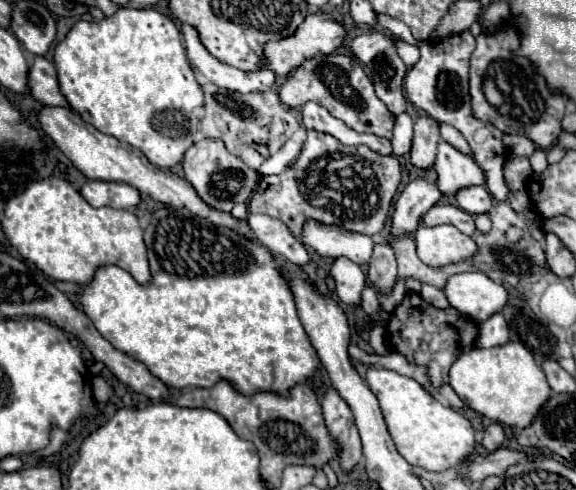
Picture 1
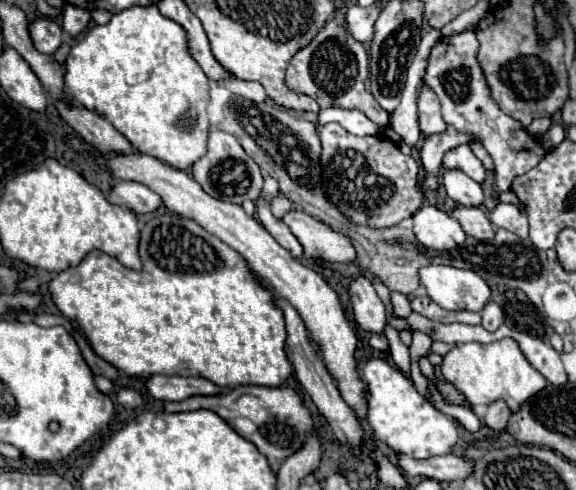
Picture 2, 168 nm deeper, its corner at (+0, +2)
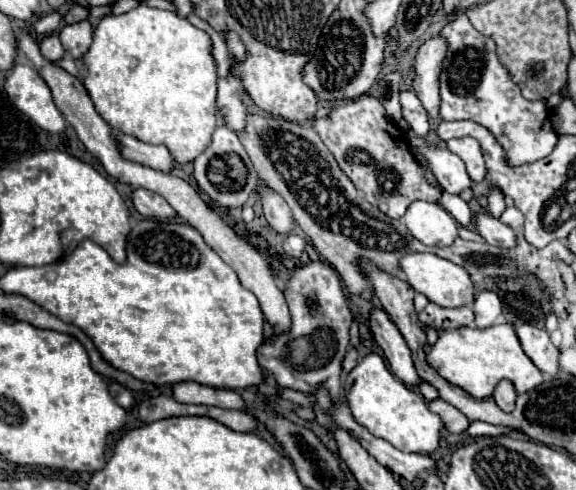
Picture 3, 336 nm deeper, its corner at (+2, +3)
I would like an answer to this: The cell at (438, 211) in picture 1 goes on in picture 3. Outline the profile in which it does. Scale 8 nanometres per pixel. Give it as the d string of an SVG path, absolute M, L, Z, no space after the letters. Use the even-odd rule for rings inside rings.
M475 213L473 225L477 233L491 245L497 247L513 247L515 245L515 233L511 227L503 225L499 219L491 217L491 213Z

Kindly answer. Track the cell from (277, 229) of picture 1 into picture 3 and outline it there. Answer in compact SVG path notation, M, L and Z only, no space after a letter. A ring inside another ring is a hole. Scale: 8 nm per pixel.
M295 233L287 235L285 241L283 241L283 249L285 249L285 253L287 253L289 257L293 257L293 259L299 259L299 257L301 257L303 247L305 247L305 239L301 239L301 237L295 235Z

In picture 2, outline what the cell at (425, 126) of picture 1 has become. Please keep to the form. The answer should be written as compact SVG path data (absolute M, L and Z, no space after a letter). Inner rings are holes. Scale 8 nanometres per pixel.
M423 84L421 94L419 94L419 126L425 136L447 130L447 124L441 116L439 98L427 84Z

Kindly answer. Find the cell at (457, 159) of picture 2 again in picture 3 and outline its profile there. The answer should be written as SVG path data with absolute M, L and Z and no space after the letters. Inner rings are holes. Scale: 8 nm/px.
M471 137L451 139L451 141L447 141L447 149L451 149L457 157L463 159L463 163L467 167L467 173L469 173L469 177L475 183L485 179L487 169L485 169L485 161L483 161L481 147L479 147L479 143L475 139L471 139Z

